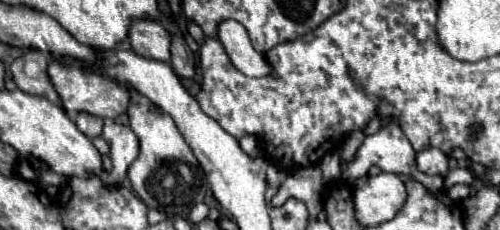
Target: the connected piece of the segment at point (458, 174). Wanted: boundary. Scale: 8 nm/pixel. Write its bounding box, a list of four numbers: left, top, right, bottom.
[444,169,474,189]

